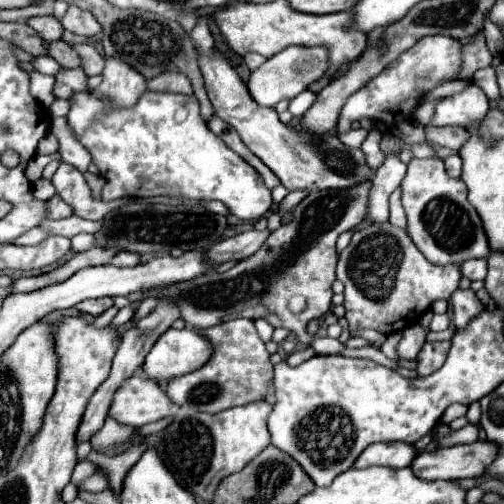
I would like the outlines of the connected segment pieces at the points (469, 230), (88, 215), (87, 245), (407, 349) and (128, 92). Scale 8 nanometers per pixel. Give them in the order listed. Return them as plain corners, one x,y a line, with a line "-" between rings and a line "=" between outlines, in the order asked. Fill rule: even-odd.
413,159
401,187
407,231
427,261
447,265
489,255
489,243
485,243
481,219
475,207
467,201
467,187
461,179
451,179
445,173
441,159
=
61,163
55,177
51,179
51,183
57,189
57,195
71,205
73,215
83,217
83,219
91,219
91,221
99,221
105,217
107,211
113,211
113,207
121,207
123,203
129,203
129,199
117,199
117,201
95,201
91,197
89,185
83,177
81,171
77,171
73,165
=
77,233
77,235
71,239
71,245
73,245
75,251
91,249
91,247
93,247
93,235
89,235
89,233
=
419,325
407,327
403,331
403,339
397,345
397,357
399,359
415,359
425,343
425,331
=
105,57
105,69
101,77
103,83
95,89
95,93
105,95
113,105
131,107
147,89
145,77
137,69
115,57

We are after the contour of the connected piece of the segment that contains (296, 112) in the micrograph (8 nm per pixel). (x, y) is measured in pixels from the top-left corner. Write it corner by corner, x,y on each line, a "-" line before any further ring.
303,91
303,93
297,95
295,99
291,99
291,103
289,103
291,115
293,115
293,117
301,117
301,115
307,111
307,107
313,103
313,99
315,99
315,97
307,97
307,91

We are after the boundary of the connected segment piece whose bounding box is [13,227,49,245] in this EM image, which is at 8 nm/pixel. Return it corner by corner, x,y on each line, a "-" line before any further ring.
35,227
35,229
27,231
25,235
19,235
13,243
17,243
17,245
37,245
37,243
41,243
45,237
49,237
49,233
47,233
47,231
41,231
39,227

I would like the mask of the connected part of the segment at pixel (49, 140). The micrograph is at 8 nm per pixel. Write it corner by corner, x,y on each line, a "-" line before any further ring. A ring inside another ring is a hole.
47,135
37,149
37,155
55,155
59,151
59,141
53,135

